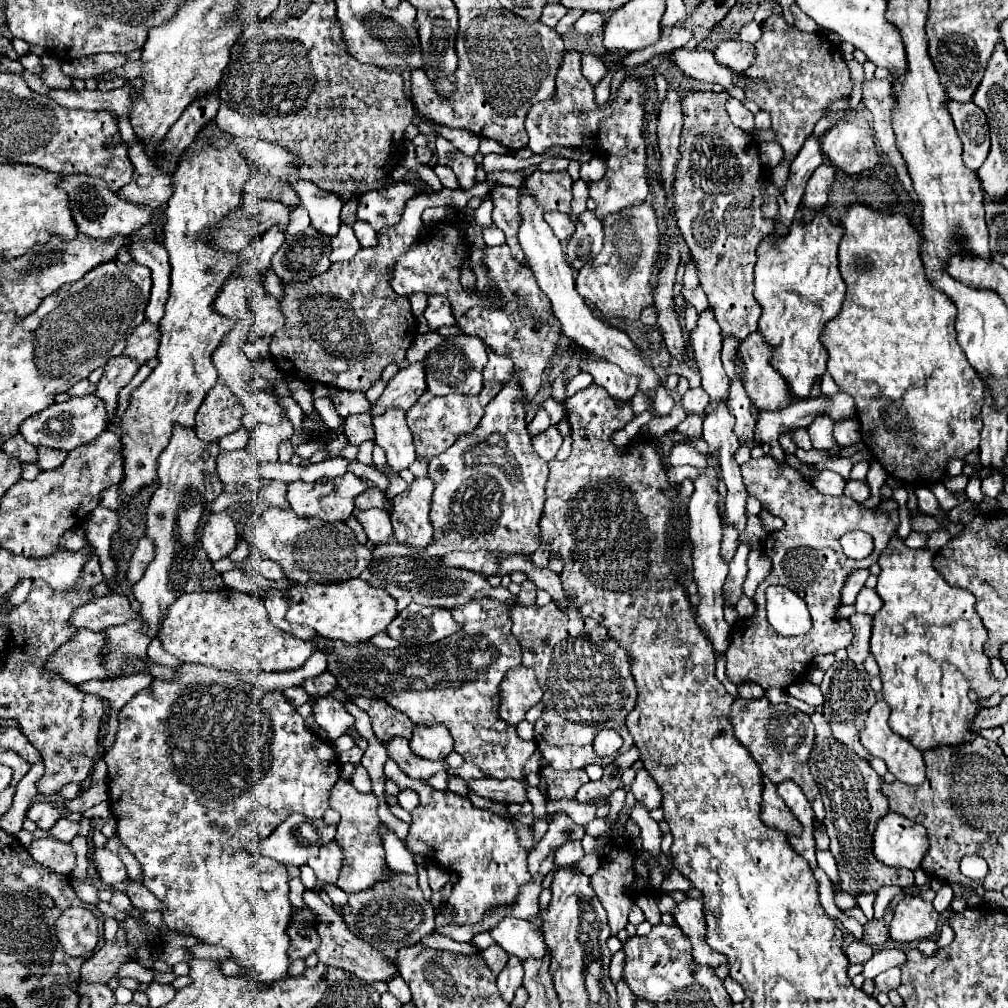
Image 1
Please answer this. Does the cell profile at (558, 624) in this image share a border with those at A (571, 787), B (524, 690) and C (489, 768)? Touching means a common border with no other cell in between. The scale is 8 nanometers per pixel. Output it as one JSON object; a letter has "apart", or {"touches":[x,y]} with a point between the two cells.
{"A":{"touches":[565,770]},"B":{"touches":[536,679]},"C":{"touches":[514,636]}}

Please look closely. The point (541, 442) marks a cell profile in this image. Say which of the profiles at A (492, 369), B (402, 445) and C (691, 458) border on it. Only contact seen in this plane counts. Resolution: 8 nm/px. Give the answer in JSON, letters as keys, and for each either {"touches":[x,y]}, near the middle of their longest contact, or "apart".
{"A":"apart","B":"apart","C":"apart"}

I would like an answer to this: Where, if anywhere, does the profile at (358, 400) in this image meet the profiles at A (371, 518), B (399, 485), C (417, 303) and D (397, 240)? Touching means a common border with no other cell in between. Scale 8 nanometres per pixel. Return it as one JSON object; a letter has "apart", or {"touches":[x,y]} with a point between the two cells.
{"A":"apart","B":"apart","C":"apart","D":{"touches":[354,390]}}

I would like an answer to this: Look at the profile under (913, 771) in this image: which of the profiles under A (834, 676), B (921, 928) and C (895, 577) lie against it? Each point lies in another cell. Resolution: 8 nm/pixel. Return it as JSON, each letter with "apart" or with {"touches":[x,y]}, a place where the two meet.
{"A":{"touches":[861,729]},"B":"apart","C":{"touches":[895,731]}}

